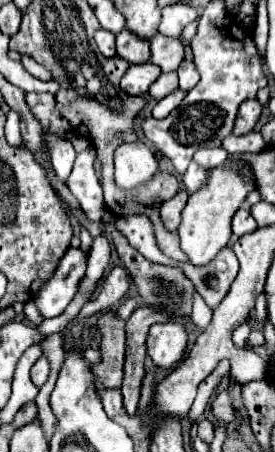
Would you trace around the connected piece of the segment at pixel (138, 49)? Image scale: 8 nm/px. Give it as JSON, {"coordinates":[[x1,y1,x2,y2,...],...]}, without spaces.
{"coordinates":[[126,28,116,36,116,50,118,56,130,64,144,64,150,60,150,40,142,40]]}

